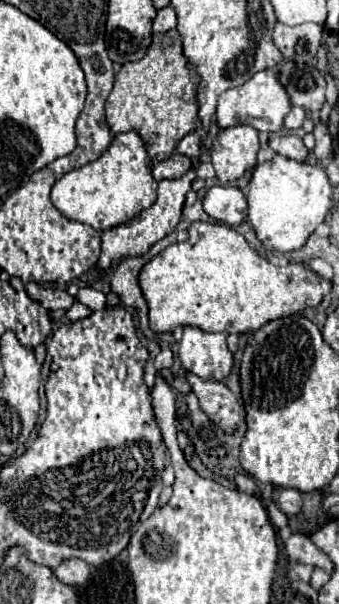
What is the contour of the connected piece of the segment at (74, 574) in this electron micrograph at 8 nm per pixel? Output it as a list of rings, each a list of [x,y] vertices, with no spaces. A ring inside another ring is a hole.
[[[70,558],[70,560],[64,560],[58,568],[54,568],[54,576],[68,584],[68,586],[80,586],[80,584],[86,584],[88,578],[90,578],[90,572],[92,572],[92,566],[86,564],[84,560],[80,558]]]

